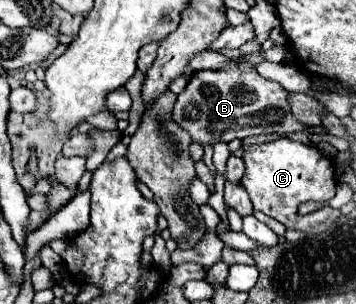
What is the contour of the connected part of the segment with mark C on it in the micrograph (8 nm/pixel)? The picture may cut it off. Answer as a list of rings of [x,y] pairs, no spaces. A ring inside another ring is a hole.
[[[277,138],[265,144],[243,146],[243,162],[245,174],[241,178],[241,186],[247,190],[253,208],[279,220],[289,230],[295,230],[295,213],[301,202],[327,202],[335,196],[337,180],[333,162],[315,146],[307,146],[291,138]]]

